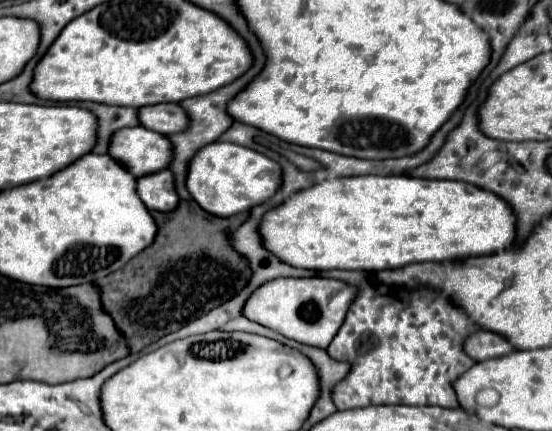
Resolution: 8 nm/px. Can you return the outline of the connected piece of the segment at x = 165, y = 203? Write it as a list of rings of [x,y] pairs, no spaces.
[[[169,169],[137,177],[137,193],[149,211],[173,211],[179,201]]]

